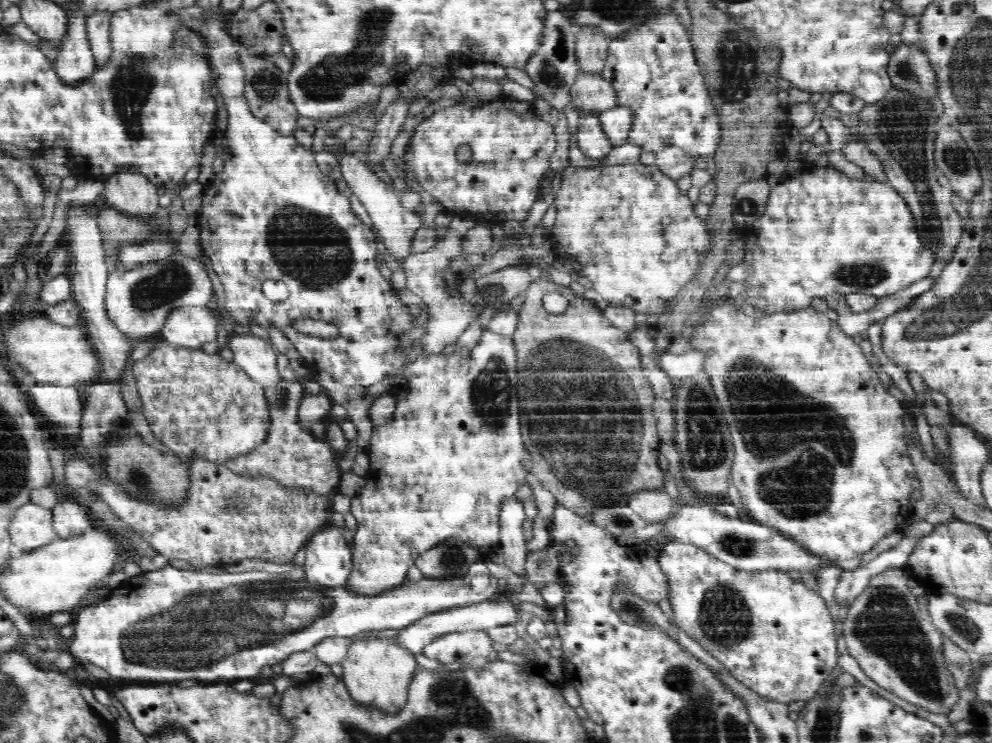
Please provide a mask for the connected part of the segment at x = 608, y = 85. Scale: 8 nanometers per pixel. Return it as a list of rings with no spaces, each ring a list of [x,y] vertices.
[[[579,72],[575,84],[570,90],[570,102],[581,114],[602,114],[617,106],[613,83],[605,80],[601,74]]]

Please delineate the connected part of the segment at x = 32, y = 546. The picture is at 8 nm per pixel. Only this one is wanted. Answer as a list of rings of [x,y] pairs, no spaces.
[[[32,504],[20,505],[12,515],[9,525],[11,543],[23,552],[42,548],[59,540],[54,531],[51,509]]]

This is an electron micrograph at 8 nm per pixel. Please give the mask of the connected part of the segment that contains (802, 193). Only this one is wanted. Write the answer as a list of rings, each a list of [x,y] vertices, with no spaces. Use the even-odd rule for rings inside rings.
[[[830,164],[826,168],[816,168],[810,172],[805,170],[802,172],[800,178],[791,178],[789,181],[780,182],[776,187],[772,188],[768,202],[766,202],[766,210],[764,214],[754,222],[750,232],[751,246],[746,252],[742,262],[751,266],[749,277],[744,280],[747,283],[747,289],[743,291],[738,300],[750,311],[755,309],[755,313],[759,310],[764,310],[766,315],[771,315],[780,311],[793,311],[804,307],[810,307],[811,300],[816,297],[826,298],[830,293],[838,292],[842,295],[852,293],[862,293],[878,298],[887,297],[891,294],[896,294],[905,286],[920,280],[921,278],[928,277],[930,268],[934,264],[934,253],[930,249],[923,248],[922,239],[918,236],[916,225],[914,225],[914,215],[908,207],[908,203],[904,201],[898,192],[891,186],[890,183],[882,184],[873,181],[870,177],[865,177],[863,180],[850,180],[844,176],[836,167],[830,168]]]

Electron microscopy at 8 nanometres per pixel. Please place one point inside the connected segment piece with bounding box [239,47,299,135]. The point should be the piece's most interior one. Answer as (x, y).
(266, 90)

